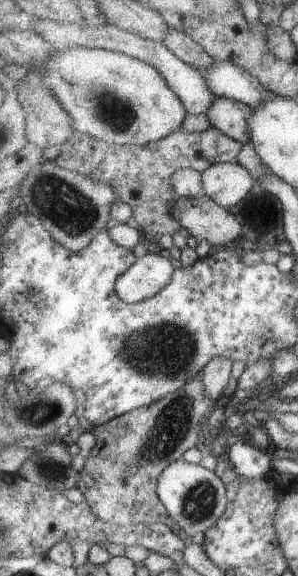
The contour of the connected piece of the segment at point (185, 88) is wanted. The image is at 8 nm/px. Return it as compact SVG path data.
M39 20L34 25L34 30L61 52L65 49L78 47L105 48L106 50L133 56L135 59L140 59L156 67L161 72L161 75L164 76L169 87L180 96L188 113L205 115L216 100L217 96L210 90L206 77L199 68L181 61L164 43L160 44L146 40L136 33L123 29L120 24L107 23L95 28L83 28L79 24L62 24L53 20Z

